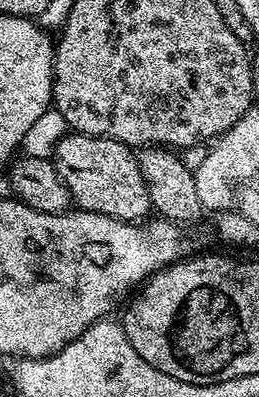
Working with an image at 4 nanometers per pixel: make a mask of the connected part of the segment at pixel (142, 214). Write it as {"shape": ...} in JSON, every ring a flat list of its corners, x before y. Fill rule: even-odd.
{"shape":[[66,133,55,145,51,162,67,185,70,200,80,210,94,211,125,223,144,220,150,214,148,191,140,175,138,156,126,143,107,137]]}

